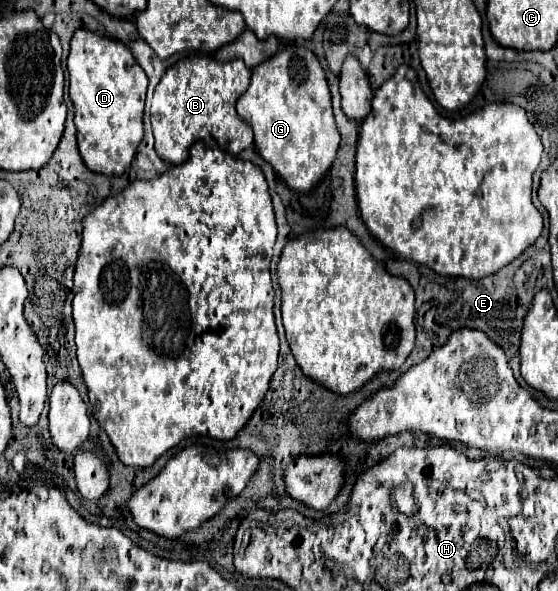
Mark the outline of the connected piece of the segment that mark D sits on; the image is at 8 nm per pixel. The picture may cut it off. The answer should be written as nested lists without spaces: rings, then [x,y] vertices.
[[[79,28],[71,38],[67,56],[69,96],[75,106],[79,152],[89,170],[107,176],[121,176],[131,166],[137,146],[143,140],[143,106],[147,74],[135,62],[131,50],[113,38]]]

